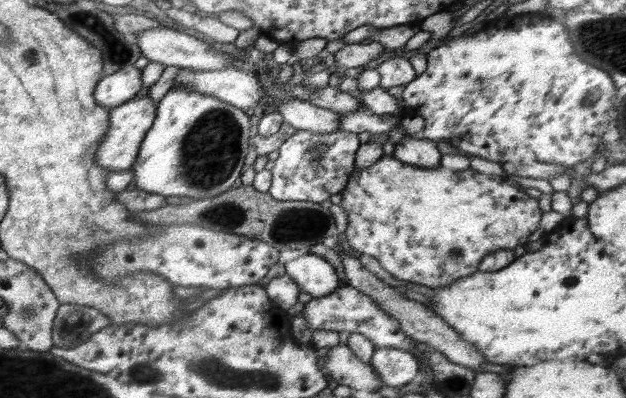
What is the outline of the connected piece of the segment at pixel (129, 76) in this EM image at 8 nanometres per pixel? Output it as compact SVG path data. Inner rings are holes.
M127 64L98 81L93 96L96 103L112 109L138 96L140 89L142 70Z

